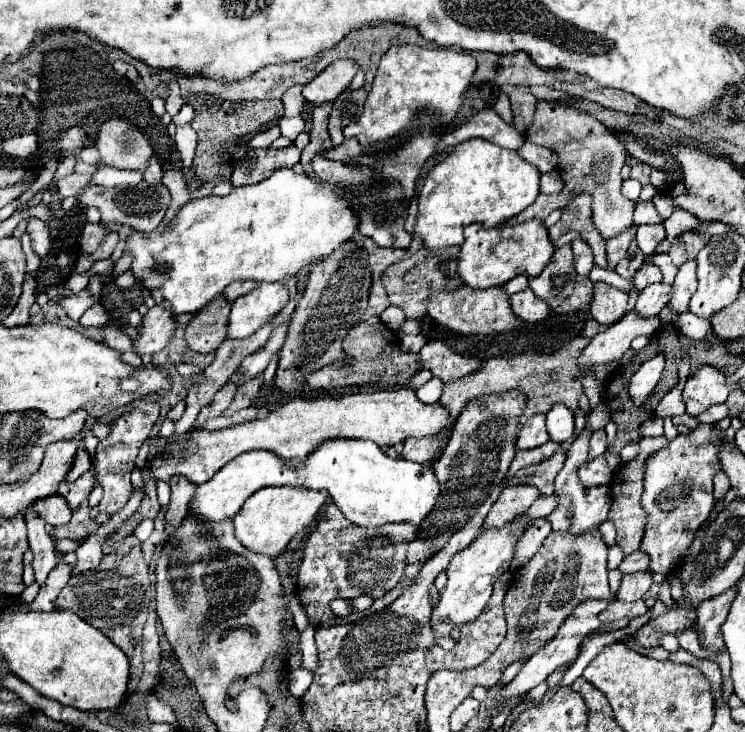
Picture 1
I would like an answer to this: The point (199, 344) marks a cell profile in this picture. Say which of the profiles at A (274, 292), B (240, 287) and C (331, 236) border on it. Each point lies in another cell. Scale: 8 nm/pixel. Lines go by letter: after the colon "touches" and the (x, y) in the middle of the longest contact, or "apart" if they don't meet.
A: touches (228, 322)
B: touches (226, 299)
C: touches (208, 303)

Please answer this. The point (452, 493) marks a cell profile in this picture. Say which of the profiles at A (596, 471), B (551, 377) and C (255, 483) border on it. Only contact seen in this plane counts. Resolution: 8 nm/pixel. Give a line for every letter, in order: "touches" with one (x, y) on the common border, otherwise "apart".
A: apart
B: touches (499, 393)
C: touches (438, 495)

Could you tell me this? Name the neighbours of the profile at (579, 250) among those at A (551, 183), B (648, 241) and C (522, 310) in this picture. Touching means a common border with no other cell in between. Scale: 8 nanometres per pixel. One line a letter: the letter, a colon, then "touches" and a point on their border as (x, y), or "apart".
A: apart
B: apart
C: apart

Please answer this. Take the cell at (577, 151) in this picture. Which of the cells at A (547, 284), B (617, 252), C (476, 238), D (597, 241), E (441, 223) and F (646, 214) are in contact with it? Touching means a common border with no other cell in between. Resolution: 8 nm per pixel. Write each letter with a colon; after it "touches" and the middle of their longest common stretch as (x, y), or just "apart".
A: apart
B: touches (619, 232)
C: touches (525, 220)
D: touches (591, 211)
E: touches (523, 210)
F: touches (633, 212)

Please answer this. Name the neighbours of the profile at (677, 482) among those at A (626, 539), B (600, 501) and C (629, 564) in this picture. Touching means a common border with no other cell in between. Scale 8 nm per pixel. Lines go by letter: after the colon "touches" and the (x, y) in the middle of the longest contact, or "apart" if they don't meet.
A: touches (643, 492)
B: apart
C: touches (648, 556)

